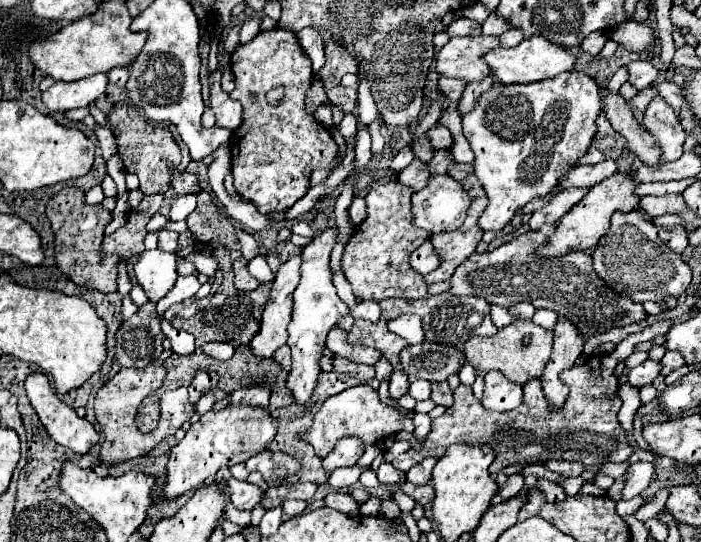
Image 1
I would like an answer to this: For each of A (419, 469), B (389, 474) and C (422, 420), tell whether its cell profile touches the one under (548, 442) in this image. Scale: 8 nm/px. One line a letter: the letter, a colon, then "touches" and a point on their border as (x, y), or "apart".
A: touches (421, 461)
B: touches (396, 467)
C: touches (428, 432)

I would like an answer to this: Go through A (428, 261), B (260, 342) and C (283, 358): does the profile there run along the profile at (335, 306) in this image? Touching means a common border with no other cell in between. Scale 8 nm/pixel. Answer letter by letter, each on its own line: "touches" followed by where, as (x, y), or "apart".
A: apart
B: touches (292, 297)
C: touches (290, 356)

